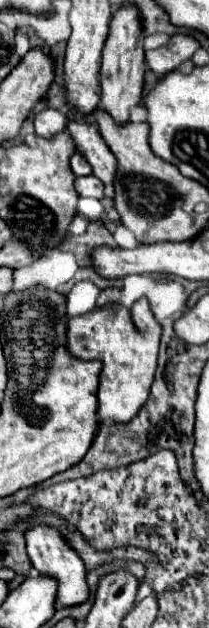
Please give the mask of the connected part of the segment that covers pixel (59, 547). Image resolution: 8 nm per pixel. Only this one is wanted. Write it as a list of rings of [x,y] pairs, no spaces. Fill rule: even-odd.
[[[33,527],[25,535],[27,539],[27,553],[31,559],[33,569],[37,569],[39,575],[53,577],[57,581],[57,605],[59,607],[73,607],[81,605],[89,599],[89,587],[87,587],[87,569],[79,555],[67,545],[67,541],[59,535],[57,529],[53,527]]]

